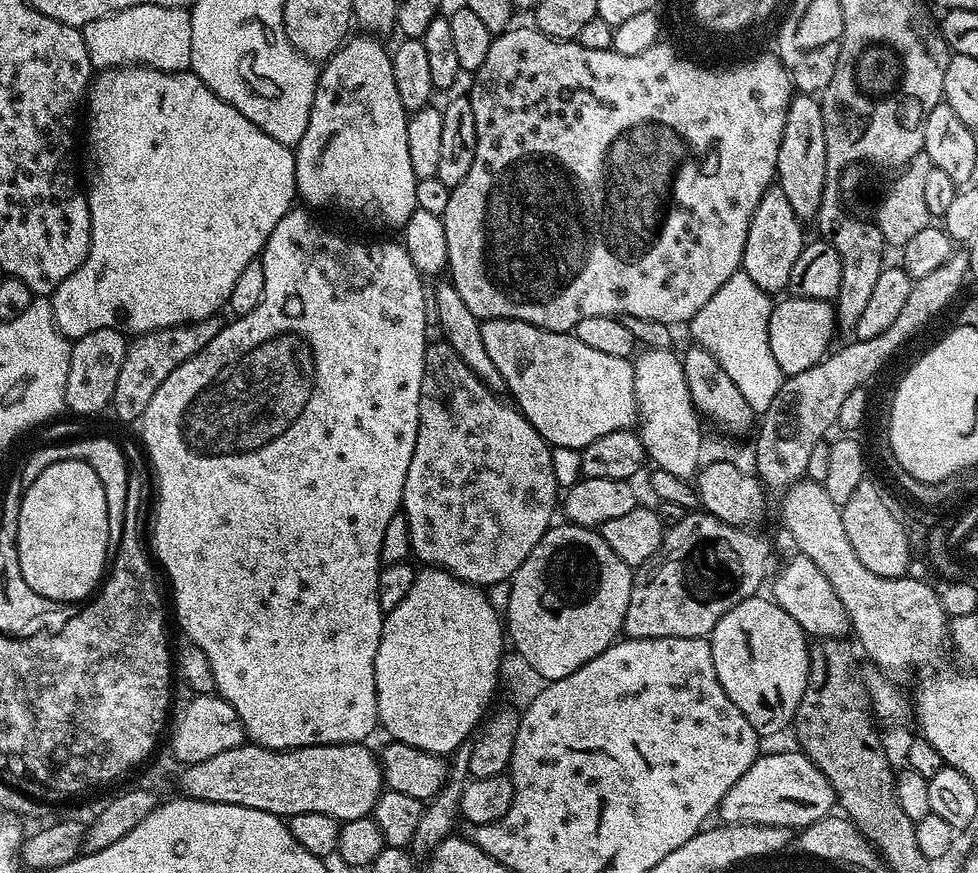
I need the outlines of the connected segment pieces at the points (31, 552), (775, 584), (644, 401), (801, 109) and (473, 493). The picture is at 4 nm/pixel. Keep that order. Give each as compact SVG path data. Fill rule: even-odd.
M55 465L41 480L34 480L32 485L25 487L18 500L18 562L26 585L49 602L87 601L97 591L110 560L107 528L107 508L100 486L94 486L92 473L83 465Z
M793 554L788 561L780 568L780 573L776 577L773 575L771 599L775 600L778 606L782 606L782 610L786 610L786 614L790 614L790 618L794 618L794 622L798 622L798 626L802 626L802 630L809 637L823 638L825 636L847 637L850 632L848 615L842 606L842 602L838 598L838 594L834 594L834 586L830 586L830 582L826 582L826 574L822 574L822 570L818 570L818 566L814 566L814 562L810 562L810 558Z
M644 348L635 357L632 369L639 420L638 431L644 443L645 457L655 467L666 470L666 474L674 474L678 478L691 481L702 464L702 459L700 460L700 443L704 440L703 434L700 433L702 417L690 398L684 361L674 353L672 348Z
M796 94L786 110L786 124L782 126L782 140L778 146L778 162L776 163L778 186L790 206L794 206L794 214L802 222L815 221L820 211L820 202L826 185L829 183L826 174L826 136L824 134L824 119L820 109L820 100L812 94Z
M447 342L429 343L424 350L424 373L422 374L422 386L420 387L420 417L418 418L418 438L414 446L414 458L410 458L410 470L406 470L406 486L404 487L404 503L402 505L402 514L406 518L406 522L410 526L410 546L412 547L411 555L417 556L421 561L419 562L424 566L435 566L443 568L444 571L454 574L460 580L466 581L468 584L477 586L488 586L484 584L500 584L511 581L512 575L518 570L518 566L522 566L522 562L526 562L526 558L530 554L530 550L534 550L534 546L538 546L538 542L548 533L550 525L553 523L552 511L557 511L558 508L558 485L554 478L554 466L552 465L552 448L545 440L538 434L538 430L534 430L532 423L520 412L519 408L513 406L507 399L499 400L497 393L489 388L484 381L478 379L474 374L474 370L470 370L470 366L466 366L466 362L462 362L462 358Z

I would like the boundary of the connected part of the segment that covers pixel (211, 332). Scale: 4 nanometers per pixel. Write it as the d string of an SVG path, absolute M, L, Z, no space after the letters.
M214 315L198 322L139 333L129 343L122 370L118 370L118 382L114 385L110 412L113 412L122 423L135 425L143 417L150 398L154 398L154 390L158 390L158 386L166 382L168 375L178 366L182 366L182 362L194 358L198 350L210 346L212 339L221 330L220 319L219 315Z

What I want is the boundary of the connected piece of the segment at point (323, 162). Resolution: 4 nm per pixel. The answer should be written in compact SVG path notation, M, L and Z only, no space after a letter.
M353 35L345 40L344 45L319 69L316 93L314 94L314 102L310 110L310 122L306 126L306 134L302 134L299 144L295 145L294 148L296 154L296 194L309 209L337 208L338 211L345 212L346 215L353 216L356 220L365 220L366 223L373 224L376 228L402 230L406 226L410 214L414 214L417 210L417 179L414 169L410 167L410 150L406 150L406 126L408 125L409 113L404 111L402 98L398 98L398 86L394 86L394 66L392 65L389 49L387 47L384 49L376 41L379 39L375 35L359 35Z

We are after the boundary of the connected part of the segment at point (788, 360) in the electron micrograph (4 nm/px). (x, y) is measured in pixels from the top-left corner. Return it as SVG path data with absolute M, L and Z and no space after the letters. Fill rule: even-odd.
M789 295L788 300L777 299L772 306L770 314L770 351L774 359L784 371L785 377L802 374L819 360L823 360L830 351L828 343L832 335L838 332L836 322L836 309L827 300L814 300L812 298L798 298Z

